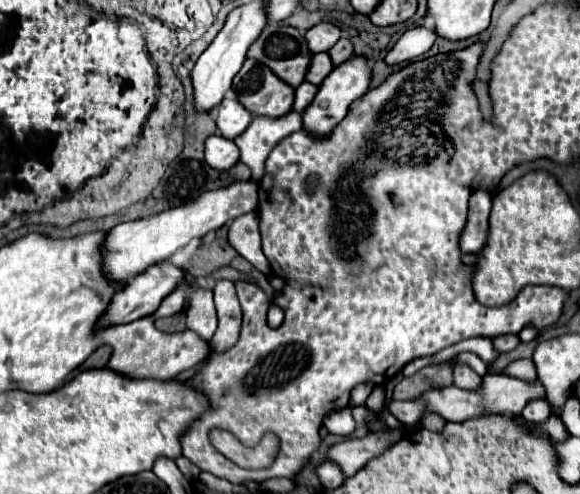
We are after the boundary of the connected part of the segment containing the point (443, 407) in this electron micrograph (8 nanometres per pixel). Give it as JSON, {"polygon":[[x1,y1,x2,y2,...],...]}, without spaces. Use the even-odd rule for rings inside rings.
{"polygon":[[484,375,482,389,476,391,464,391,458,387,446,387,440,391,428,391,424,397,416,401,390,401,388,409,390,413,404,423,406,427,414,427,420,423,420,417,424,411,438,411,446,421,466,421,472,417,480,417,482,413,504,413,504,415,520,415,520,411,528,405,528,401,534,399,546,399,546,391,542,389,542,383,538,379,534,381,524,381,518,377,508,377,508,375]]}

